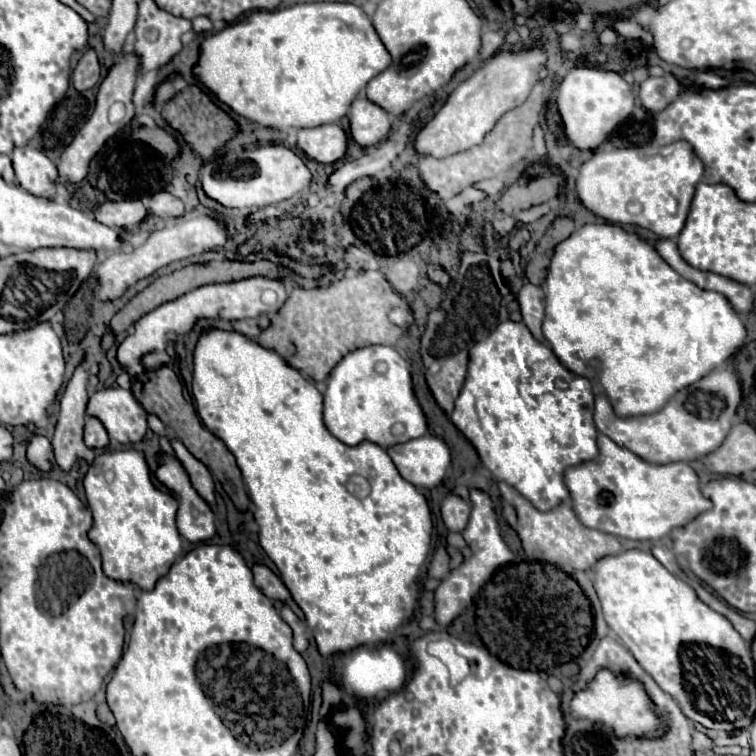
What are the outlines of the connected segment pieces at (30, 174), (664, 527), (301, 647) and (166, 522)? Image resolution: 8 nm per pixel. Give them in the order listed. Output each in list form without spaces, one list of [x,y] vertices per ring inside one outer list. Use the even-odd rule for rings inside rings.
[[[31,145],[15,147],[11,153],[11,161],[13,161],[17,183],[23,189],[27,189],[33,195],[43,195],[43,197],[55,195],[57,167],[47,155],[43,155],[43,151]]]
[[[605,435],[597,439],[599,455],[565,471],[565,485],[571,493],[573,509],[581,523],[615,537],[657,541],[671,529],[687,525],[693,517],[711,509],[711,501],[703,497],[697,473],[689,463],[655,465],[627,447],[619,447]]]
[[[287,605],[281,609],[281,617],[285,619],[285,623],[293,629],[293,647],[303,653],[309,645],[309,633],[307,633],[307,625],[305,621],[301,621]]]
[[[137,449],[97,455],[83,477],[83,487],[93,513],[89,539],[101,551],[105,575],[119,581],[133,581],[139,589],[151,591],[155,583],[167,575],[183,549],[183,539],[175,525],[175,497],[155,487],[149,463]],[[107,471],[113,471],[111,479],[107,479]]]

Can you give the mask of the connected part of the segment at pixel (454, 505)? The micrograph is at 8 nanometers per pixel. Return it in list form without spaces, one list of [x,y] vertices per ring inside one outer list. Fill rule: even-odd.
[[[447,495],[441,503],[441,517],[449,531],[463,531],[467,527],[471,505],[457,495]]]

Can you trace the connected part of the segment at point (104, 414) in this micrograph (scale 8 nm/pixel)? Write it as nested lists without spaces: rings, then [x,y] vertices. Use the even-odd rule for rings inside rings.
[[[101,389],[89,397],[87,415],[95,415],[111,439],[119,443],[137,443],[147,431],[147,411],[127,389]]]

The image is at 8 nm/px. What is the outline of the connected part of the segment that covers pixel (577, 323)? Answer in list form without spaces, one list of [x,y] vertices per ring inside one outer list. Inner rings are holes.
[[[585,225],[572,233],[571,237],[557,245],[555,255],[551,259],[547,283],[545,283],[545,293],[547,293],[547,305],[545,305],[545,321],[543,321],[543,335],[551,343],[553,353],[559,357],[559,361],[573,373],[581,377],[597,377],[601,385],[605,387],[605,393],[609,395],[609,401],[619,417],[631,417],[631,415],[649,415],[659,411],[677,391],[683,387],[689,387],[691,383],[697,383],[703,379],[703,375],[709,375],[715,367],[723,365],[747,339],[747,329],[741,319],[741,315],[727,303],[725,295],[719,295],[717,291],[703,291],[689,279],[683,279],[677,271],[673,271],[659,255],[657,251],[645,243],[637,233],[629,233],[621,229],[619,225]],[[597,359],[599,367],[591,367],[589,361]]]

